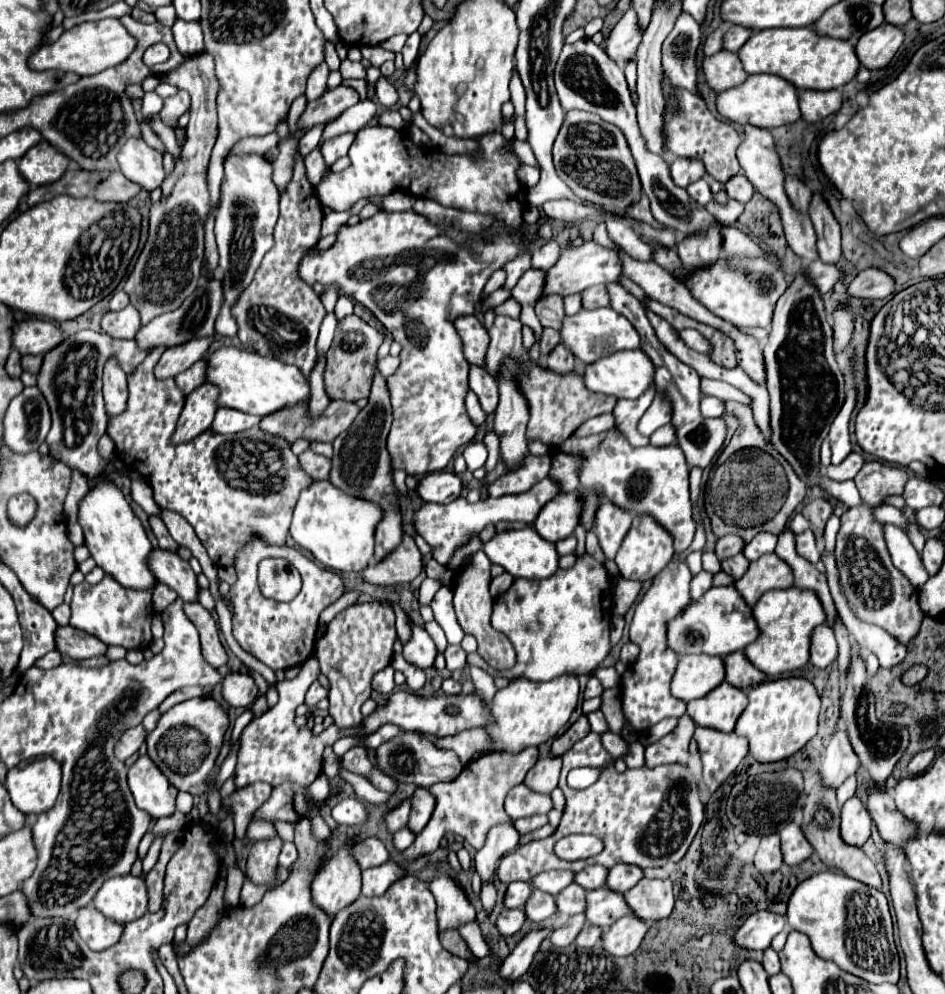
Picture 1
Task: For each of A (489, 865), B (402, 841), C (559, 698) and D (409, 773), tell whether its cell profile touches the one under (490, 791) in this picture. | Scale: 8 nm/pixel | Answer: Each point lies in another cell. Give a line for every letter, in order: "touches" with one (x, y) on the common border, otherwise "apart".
A: touches (489, 829)
B: touches (411, 843)
C: touches (514, 751)
D: touches (449, 781)

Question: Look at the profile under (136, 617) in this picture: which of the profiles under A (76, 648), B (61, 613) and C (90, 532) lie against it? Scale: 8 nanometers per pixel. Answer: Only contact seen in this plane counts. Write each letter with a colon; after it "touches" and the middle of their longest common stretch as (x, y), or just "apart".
A: touches (88, 633)
B: touches (71, 613)
C: touches (126, 586)

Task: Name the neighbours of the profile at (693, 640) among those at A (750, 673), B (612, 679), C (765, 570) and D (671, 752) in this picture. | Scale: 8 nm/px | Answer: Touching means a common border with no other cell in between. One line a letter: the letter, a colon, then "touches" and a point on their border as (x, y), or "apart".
A: touches (732, 653)
B: apart
C: touches (741, 597)
D: apart

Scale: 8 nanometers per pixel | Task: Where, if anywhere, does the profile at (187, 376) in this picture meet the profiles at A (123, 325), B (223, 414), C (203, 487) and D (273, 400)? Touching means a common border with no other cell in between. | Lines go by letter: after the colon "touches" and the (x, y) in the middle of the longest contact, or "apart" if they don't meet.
A: apart
B: apart
C: touches (179, 387)
D: touches (206, 368)

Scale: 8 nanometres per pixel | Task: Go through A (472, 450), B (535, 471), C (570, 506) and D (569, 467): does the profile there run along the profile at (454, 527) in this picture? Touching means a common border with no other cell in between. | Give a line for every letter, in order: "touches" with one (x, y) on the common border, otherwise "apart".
A: apart
B: touches (519, 493)
C: touches (543, 506)
D: touches (554, 482)

